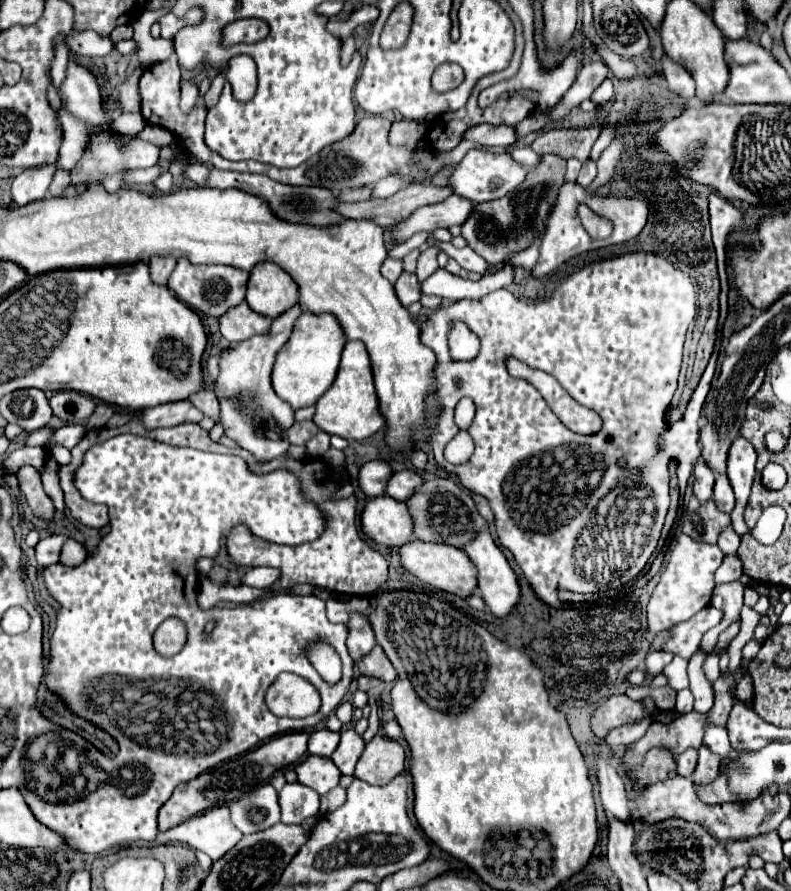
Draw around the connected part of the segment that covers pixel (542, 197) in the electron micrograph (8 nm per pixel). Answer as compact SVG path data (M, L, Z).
M543 155L541 163L537 167L531 167L523 183L511 193L489 203L477 203L463 225L463 237L467 239L469 247L483 255L489 265L501 265L509 251L521 251L529 247L529 243L545 229L543 221L557 201L557 191L565 177L565 163L567 161L559 155Z

